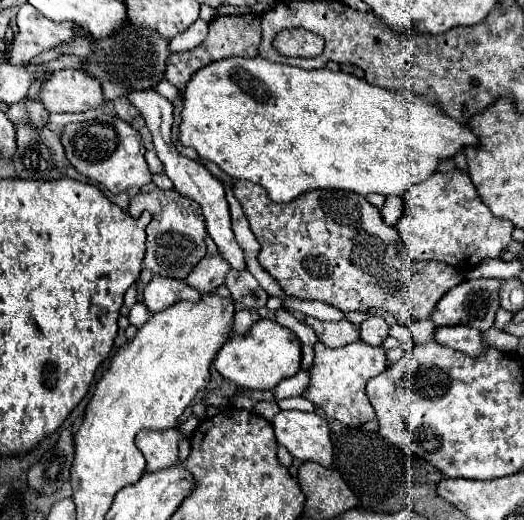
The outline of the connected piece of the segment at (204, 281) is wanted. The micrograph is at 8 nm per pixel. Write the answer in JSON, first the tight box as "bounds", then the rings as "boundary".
{"bounds":[185,255,231,295],"boundary":[[[205,255],[205,259],[201,259],[193,267],[193,271],[185,281],[197,291],[201,291],[203,295],[213,293],[225,281],[225,275],[229,269],[231,269],[229,263],[225,263],[221,255]]]}

